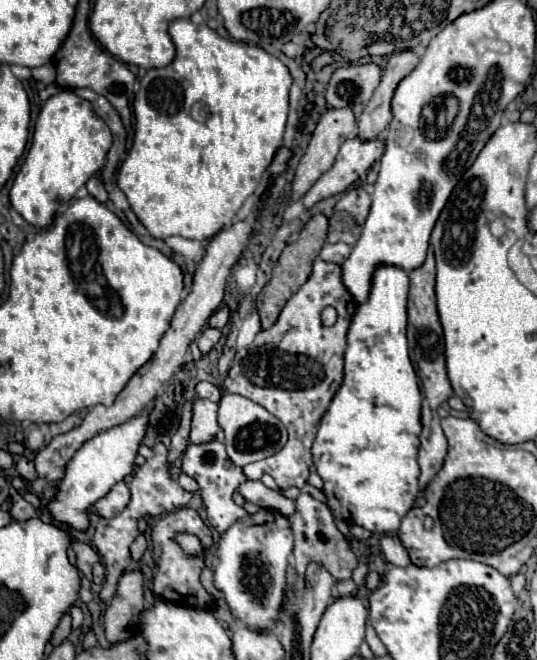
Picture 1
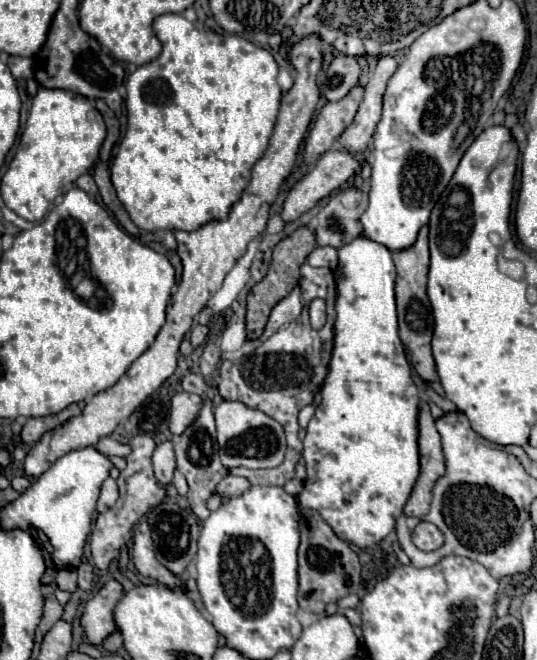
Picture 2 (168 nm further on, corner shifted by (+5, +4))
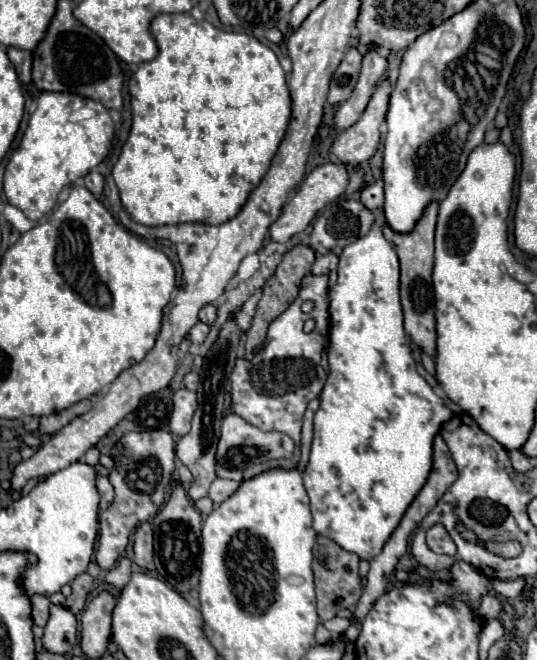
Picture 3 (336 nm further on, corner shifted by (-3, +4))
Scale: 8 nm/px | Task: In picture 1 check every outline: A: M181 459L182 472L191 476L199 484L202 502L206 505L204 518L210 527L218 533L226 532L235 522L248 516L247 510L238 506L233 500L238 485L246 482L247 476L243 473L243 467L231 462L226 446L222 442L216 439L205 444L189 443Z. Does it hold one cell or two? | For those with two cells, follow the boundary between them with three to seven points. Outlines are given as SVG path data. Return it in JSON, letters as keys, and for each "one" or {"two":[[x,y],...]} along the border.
{"A":"one"}

